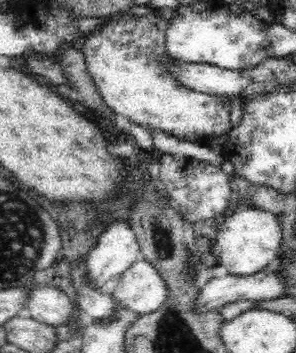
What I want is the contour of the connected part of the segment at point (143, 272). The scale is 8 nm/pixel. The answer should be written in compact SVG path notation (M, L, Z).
M143 258L135 261L118 280L112 294L115 304L138 316L156 312L166 300L166 284L160 272Z

